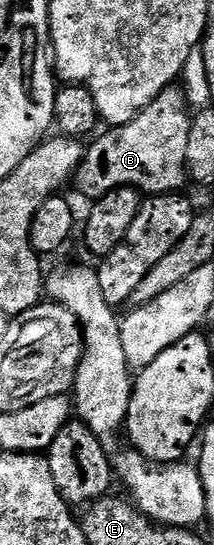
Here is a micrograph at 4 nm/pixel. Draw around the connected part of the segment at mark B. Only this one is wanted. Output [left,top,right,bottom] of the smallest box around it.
[76,87,191,201]

